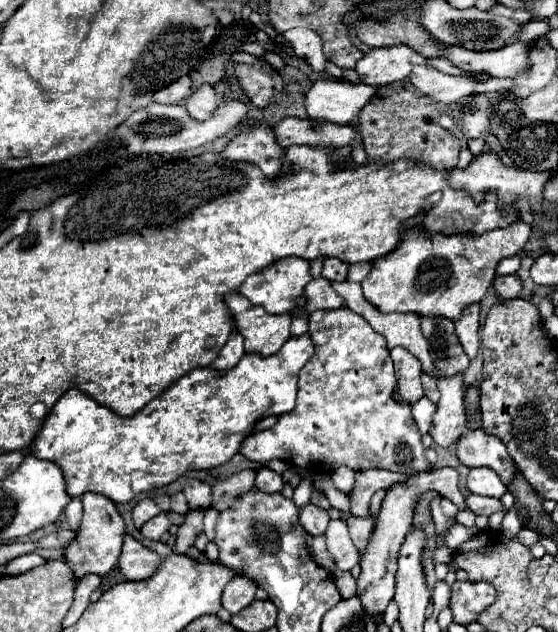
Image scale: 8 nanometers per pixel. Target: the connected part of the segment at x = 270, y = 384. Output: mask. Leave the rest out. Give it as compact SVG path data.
M303 334L299 338L289 338L285 346L269 358L261 358L259 354L245 354L239 364L227 372L195 368L129 418L109 412L85 392L71 388L47 414L45 422L35 434L33 444L29 446L29 454L41 460L51 460L61 468L67 484L67 494L71 498L79 498L85 492L99 492L111 498L115 504L125 504L141 492L149 492L175 482L187 470L211 470L225 464L239 452L243 438L251 434L253 426L261 418L291 412L297 396L297 376L311 356L311 338Z

